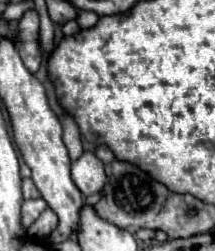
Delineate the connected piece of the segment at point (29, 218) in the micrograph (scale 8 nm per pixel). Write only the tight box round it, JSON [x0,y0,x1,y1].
[21,198,47,230]

